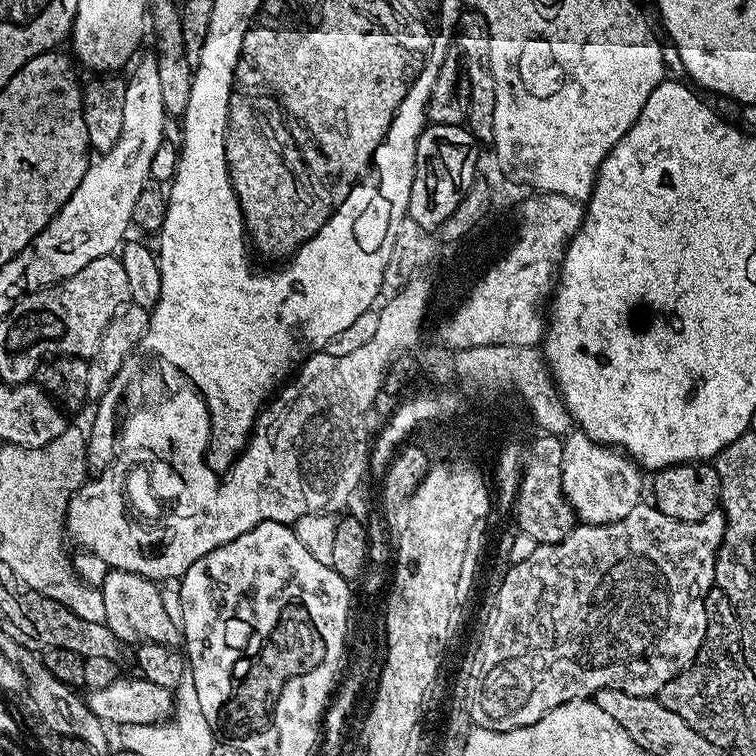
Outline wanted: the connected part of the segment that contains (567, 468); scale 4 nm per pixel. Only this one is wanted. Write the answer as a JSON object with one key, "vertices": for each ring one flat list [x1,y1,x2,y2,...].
{"vertices":[[573,430,563,437,564,449,562,450,562,490,570,506,576,511,577,521,586,524,609,524,618,522,630,514,642,503,643,494,646,492,646,480,643,480,642,469,631,456,615,447,600,444,592,440,584,432]]}

